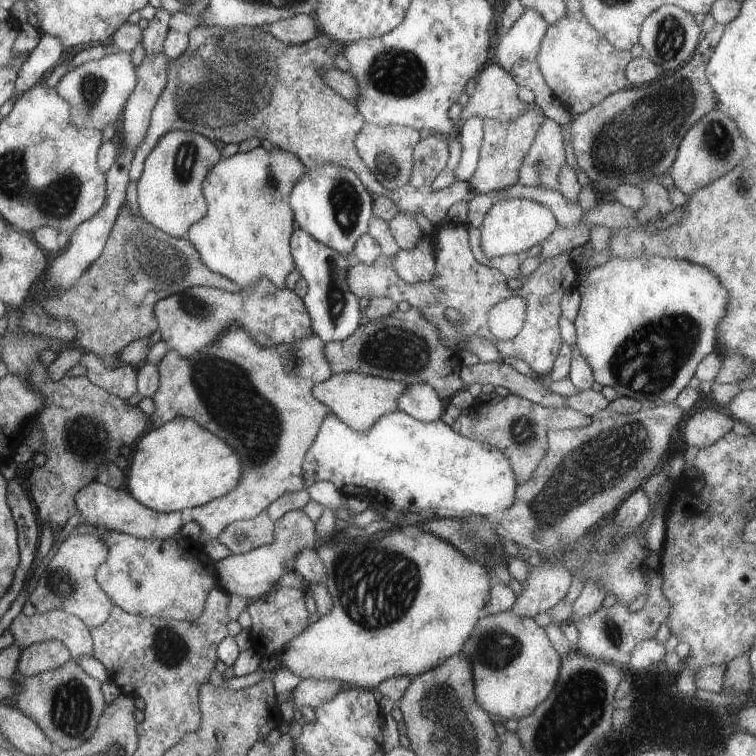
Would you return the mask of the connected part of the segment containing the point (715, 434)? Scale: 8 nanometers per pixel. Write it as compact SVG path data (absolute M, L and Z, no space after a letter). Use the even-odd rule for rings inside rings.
M701 410L697 414L693 414L681 430L683 442L689 448L709 448L713 446L721 436L725 436L727 432L731 432L735 420L731 416L725 416L717 410Z

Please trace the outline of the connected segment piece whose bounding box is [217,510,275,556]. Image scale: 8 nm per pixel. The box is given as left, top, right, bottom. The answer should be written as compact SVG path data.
M263 510L257 518L231 522L217 536L217 540L231 550L231 556L241 556L255 548L269 546L273 542L273 530L275 530L275 522L271 522L267 512Z

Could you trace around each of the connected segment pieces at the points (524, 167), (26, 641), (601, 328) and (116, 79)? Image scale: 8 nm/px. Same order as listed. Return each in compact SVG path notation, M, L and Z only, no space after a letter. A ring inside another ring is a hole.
M543 120L529 152L519 168L519 184L527 188L559 190L559 176L565 168L565 142L561 126L553 120Z
M67 612L33 614L29 618L19 614L7 630L15 638L13 644L19 644L21 650L25 650L31 644L59 640L65 642L69 650L73 650L73 658L79 658L81 654L91 654L89 628L83 624L83 620Z
M655 256L635 258L609 258L605 266L591 268L585 282L577 284L581 302L577 318L573 320L577 332L577 350L591 366L593 380L609 386L619 398L649 402L651 406L673 404L675 398L687 388L695 376L697 364L717 350L717 328L729 304L729 292L719 278L691 260L671 260Z
M115 52L109 56L103 56L99 62L87 62L85 66L67 70L65 76L57 82L55 90L71 104L71 122L77 128L85 130L97 130L103 132L105 126L119 124L119 118L123 116L125 102L137 88L137 70L131 62L131 56L125 52Z

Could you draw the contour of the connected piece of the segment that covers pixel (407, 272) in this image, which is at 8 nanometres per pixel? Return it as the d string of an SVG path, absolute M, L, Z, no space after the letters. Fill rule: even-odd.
M423 236L423 240L419 240L417 248L413 248L411 252L399 250L397 256L389 262L407 284L427 284L437 268L431 236Z

